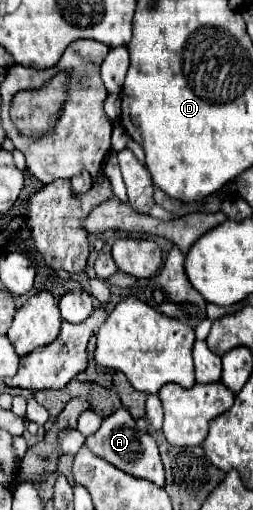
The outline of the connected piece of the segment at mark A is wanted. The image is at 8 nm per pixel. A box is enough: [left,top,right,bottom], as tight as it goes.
[86,407,164,487]

